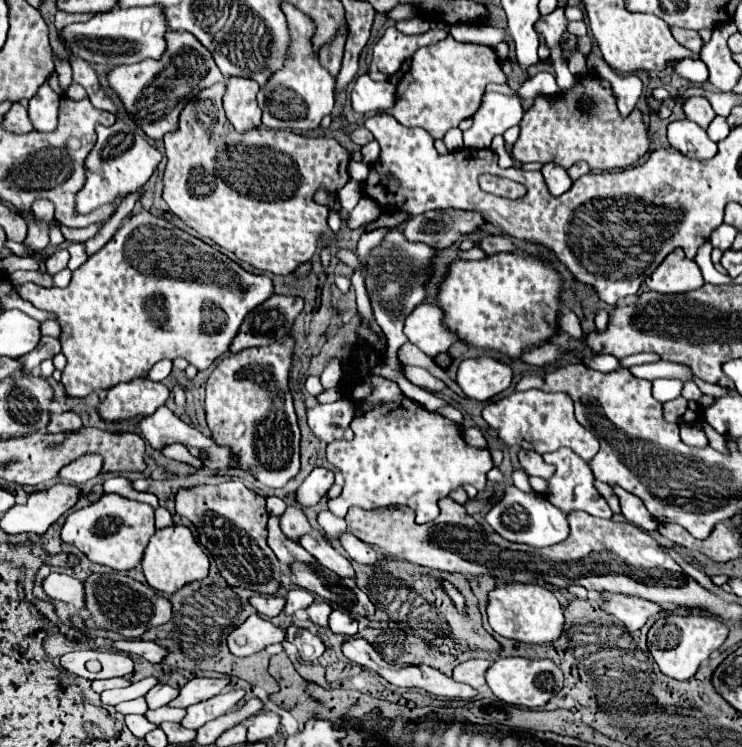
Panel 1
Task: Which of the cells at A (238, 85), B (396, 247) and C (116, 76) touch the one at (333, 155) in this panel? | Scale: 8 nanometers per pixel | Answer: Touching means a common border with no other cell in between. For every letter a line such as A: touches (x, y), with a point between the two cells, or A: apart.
A: touches (227, 117)
B: apart
C: touches (185, 105)

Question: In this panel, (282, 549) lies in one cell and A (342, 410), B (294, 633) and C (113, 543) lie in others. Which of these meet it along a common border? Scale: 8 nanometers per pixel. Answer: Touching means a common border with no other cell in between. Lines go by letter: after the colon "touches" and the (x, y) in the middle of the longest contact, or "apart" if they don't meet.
A: apart
B: apart
C: apart

